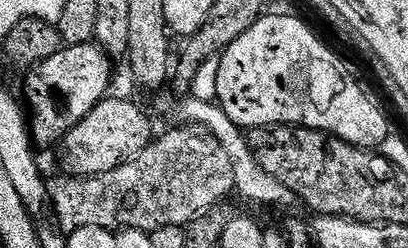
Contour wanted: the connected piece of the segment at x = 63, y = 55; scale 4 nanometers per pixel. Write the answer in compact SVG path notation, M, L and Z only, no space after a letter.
M92 41L85 44L64 45L57 53L53 53L53 57L49 57L49 61L41 61L26 72L27 99L25 98L25 103L29 108L31 137L40 148L51 147L54 143L56 146L81 120L89 117L89 113L93 113L93 109L99 102L108 98L110 91L107 90L113 87L111 63L113 63L112 56L108 55L98 43Z

